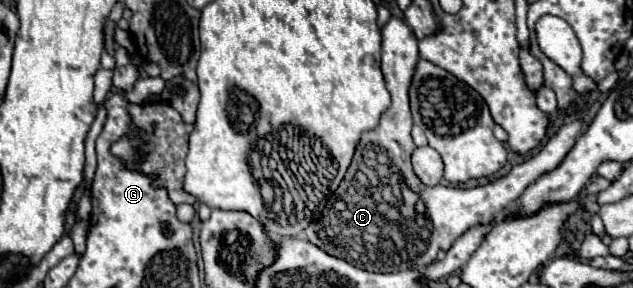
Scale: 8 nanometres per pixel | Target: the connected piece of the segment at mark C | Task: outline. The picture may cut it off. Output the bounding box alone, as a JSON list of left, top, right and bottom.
[305,16,581,272]

